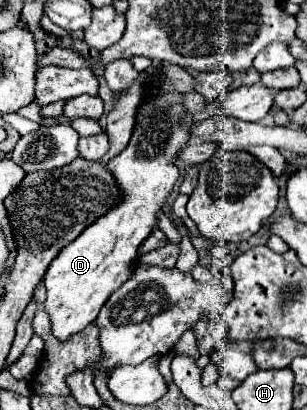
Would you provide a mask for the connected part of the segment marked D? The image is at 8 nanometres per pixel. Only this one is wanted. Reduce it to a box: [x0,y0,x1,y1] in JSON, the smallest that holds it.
[42,92,190,342]

